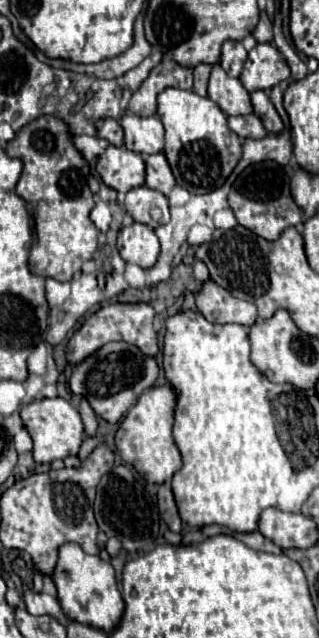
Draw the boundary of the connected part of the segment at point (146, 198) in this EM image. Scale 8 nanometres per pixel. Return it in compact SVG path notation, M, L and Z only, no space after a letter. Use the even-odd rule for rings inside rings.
M146 185L130 189L126 195L126 201L124 201L124 207L134 221L150 225L150 227L164 225L170 219L166 197L150 187L146 187ZM156 209L160 211L158 217L152 215L152 211L156 211Z

